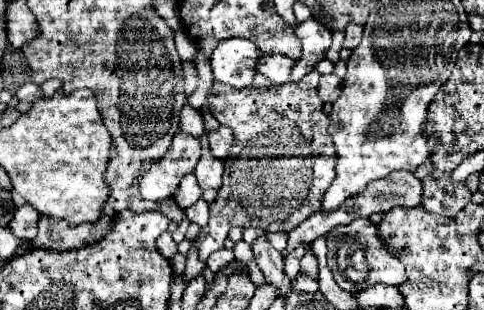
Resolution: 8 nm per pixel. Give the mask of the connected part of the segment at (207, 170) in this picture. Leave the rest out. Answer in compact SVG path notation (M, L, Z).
M205 135L201 137L203 141L203 155L195 167L195 177L201 185L201 189L221 189L221 175L223 175L223 163L219 159L215 159L209 151L209 145L205 143Z

